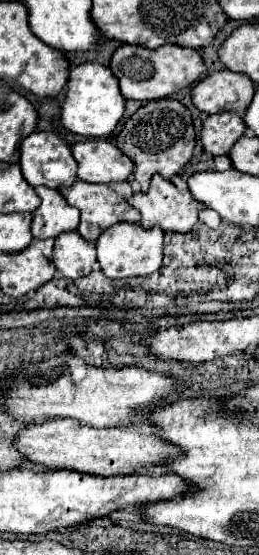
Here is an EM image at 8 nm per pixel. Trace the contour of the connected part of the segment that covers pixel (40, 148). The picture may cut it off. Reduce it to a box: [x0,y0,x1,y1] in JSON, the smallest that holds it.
[20,131,76,187]

